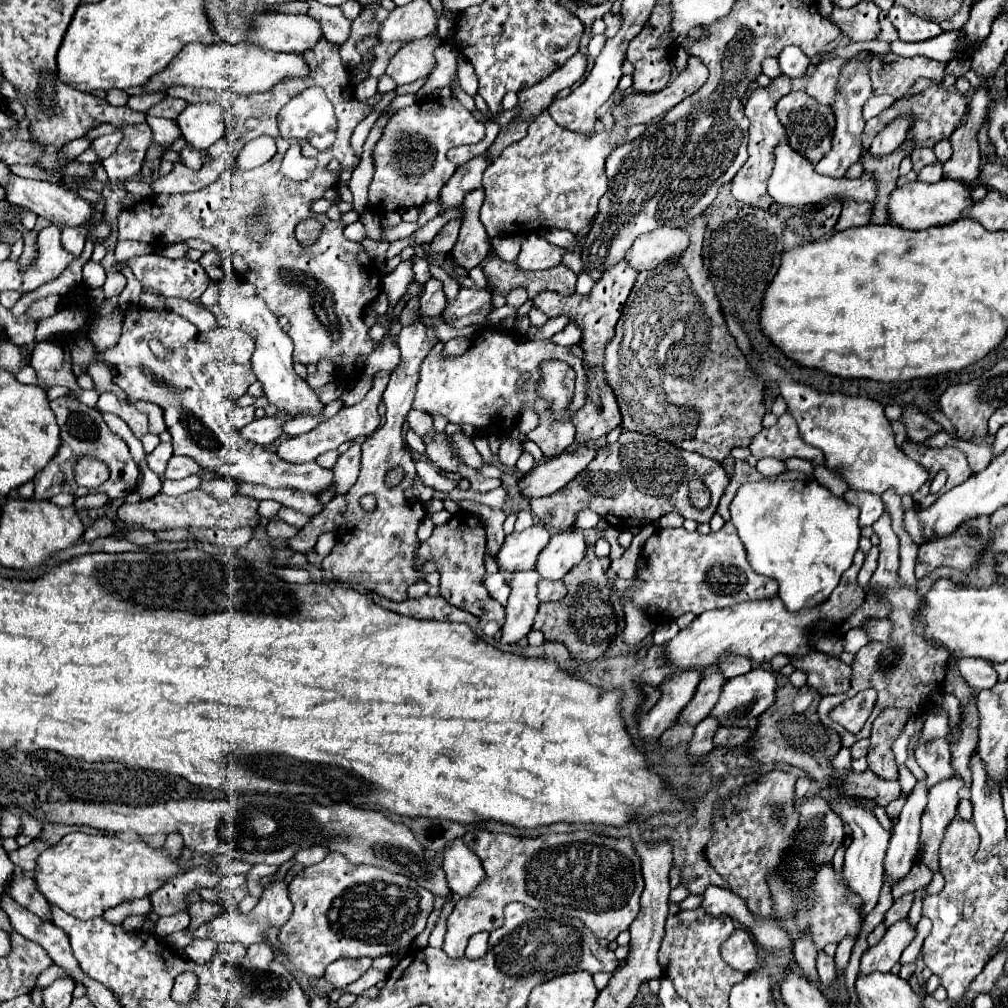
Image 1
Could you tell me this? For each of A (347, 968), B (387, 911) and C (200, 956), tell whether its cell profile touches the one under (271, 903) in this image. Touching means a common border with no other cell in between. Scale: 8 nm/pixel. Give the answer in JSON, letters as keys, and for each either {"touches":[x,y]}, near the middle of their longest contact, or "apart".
{"A":"apart","B":{"touches":[292,906]},"C":{"touches":[199,938]}}

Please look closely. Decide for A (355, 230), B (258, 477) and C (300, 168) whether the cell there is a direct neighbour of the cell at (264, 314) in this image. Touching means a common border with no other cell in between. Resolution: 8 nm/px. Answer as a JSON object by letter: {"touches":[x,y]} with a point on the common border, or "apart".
{"A":"apart","B":{"touches":[254,372]},"C":"apart"}

